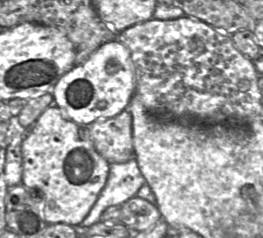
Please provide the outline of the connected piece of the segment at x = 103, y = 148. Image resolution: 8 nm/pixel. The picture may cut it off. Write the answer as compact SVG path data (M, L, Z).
M127 109L115 117L98 120L87 126L96 151L110 164L125 163L135 158L132 115Z

